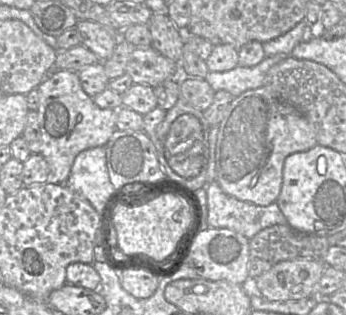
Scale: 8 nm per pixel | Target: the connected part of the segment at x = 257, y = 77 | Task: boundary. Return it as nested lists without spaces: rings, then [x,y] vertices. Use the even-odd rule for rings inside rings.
[[[285,54],[266,56],[259,64],[252,67],[237,67],[225,72],[209,71],[205,80],[214,92],[228,91],[233,97],[237,97],[247,90],[264,86],[265,77],[271,67],[280,63],[287,57]]]

